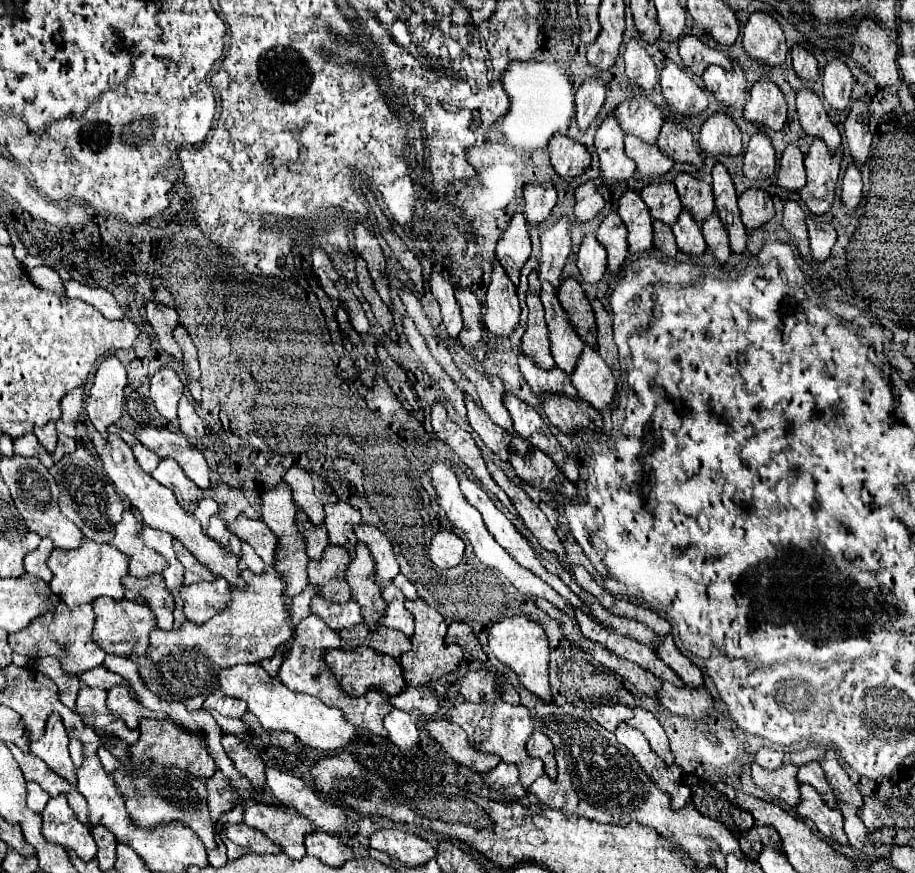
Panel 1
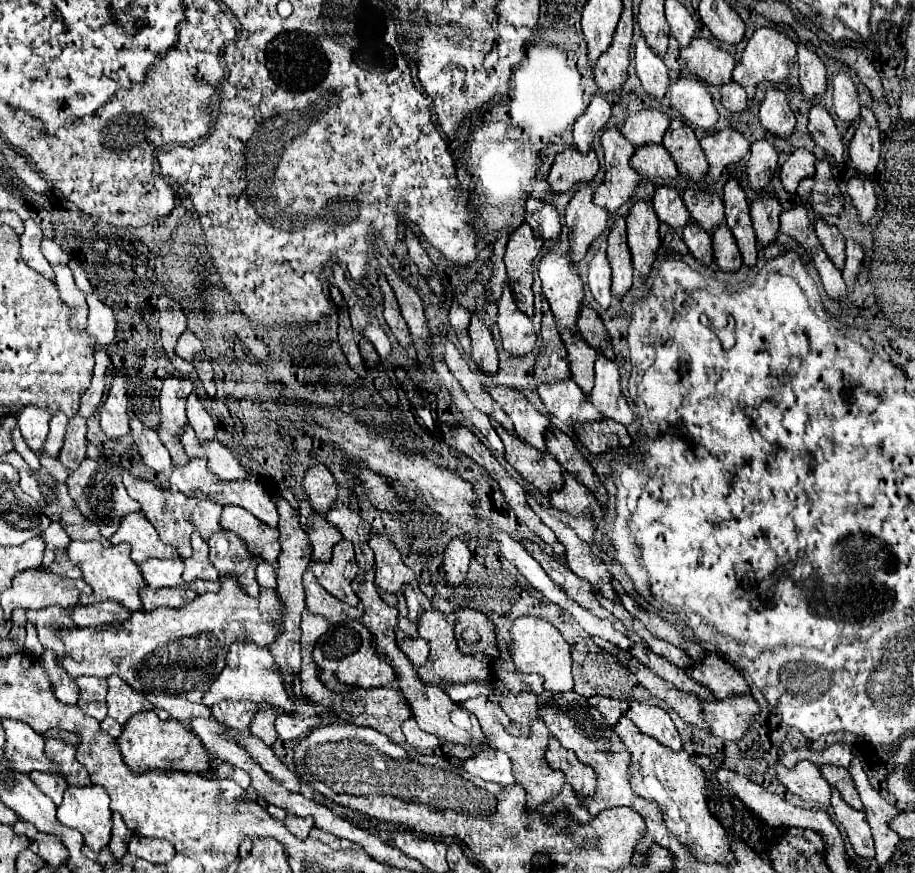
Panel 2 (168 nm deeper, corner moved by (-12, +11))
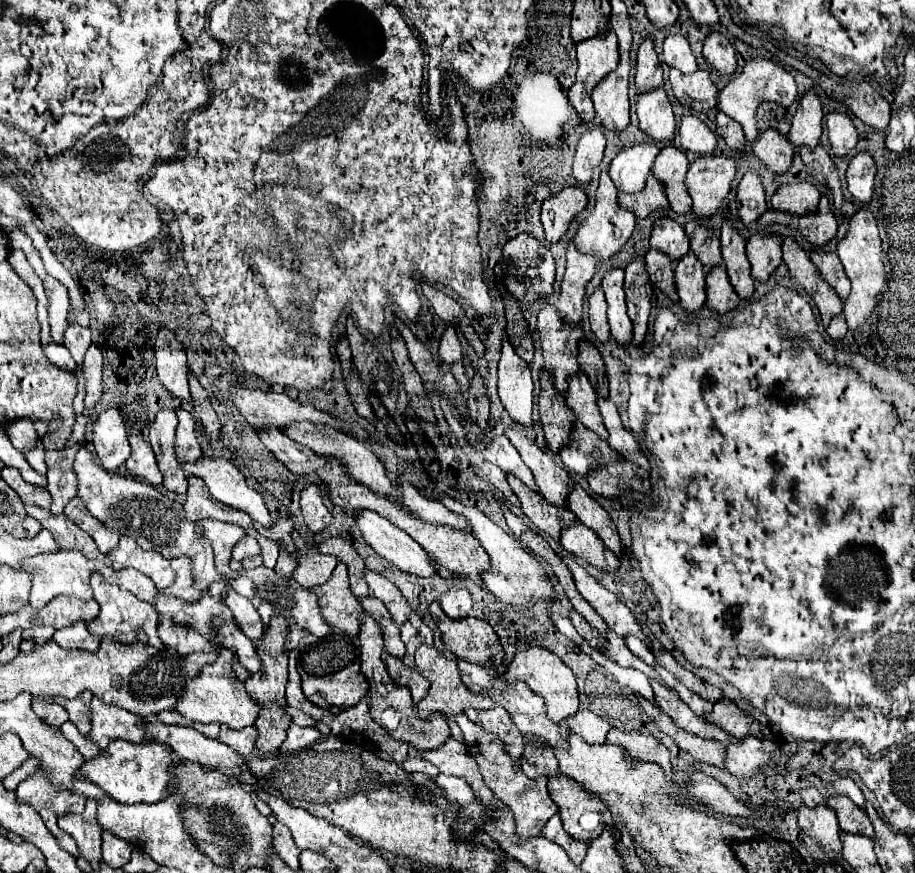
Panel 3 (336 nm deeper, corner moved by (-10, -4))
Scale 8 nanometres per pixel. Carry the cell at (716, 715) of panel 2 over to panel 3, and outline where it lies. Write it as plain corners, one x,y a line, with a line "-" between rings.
748,735
746,739
728,745
726,769
740,779
750,777
750,775
758,773
758,769
770,761
772,749
774,749
772,741

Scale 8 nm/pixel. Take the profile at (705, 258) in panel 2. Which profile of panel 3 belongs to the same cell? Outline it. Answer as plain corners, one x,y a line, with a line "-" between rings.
694,253
684,255
676,265
676,289
680,305
686,311
696,311
706,301
706,271

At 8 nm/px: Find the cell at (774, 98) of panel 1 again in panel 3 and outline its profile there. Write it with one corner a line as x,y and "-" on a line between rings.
766,129
764,133
760,133
760,137
756,139
752,151
774,171
774,173
784,173
790,163
792,163
792,153
794,147
792,143
780,135
776,129

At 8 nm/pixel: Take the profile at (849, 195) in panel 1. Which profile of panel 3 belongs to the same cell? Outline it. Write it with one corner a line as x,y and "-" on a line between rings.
858,209
854,217
850,217
850,229
846,237
838,243
838,257
846,269
848,279
852,281
852,291
844,301
844,317
848,327
858,329
872,313
876,305
876,295
880,295
884,285
884,267
882,267
882,245
880,245
878,225
874,215
868,209

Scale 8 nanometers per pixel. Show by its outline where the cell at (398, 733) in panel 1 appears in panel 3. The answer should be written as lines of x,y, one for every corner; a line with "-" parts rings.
412,749
412,751
406,755
406,761
404,761
402,767
404,767
408,773
420,771
420,773
426,773
426,775
430,775
430,777
436,777
436,775
438,775
438,769
436,769
432,763
426,763
426,759
422,759
422,757
420,757
420,751
416,751
416,749

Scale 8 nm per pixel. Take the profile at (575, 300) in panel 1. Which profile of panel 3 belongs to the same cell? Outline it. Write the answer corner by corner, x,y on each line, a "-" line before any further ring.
588,339
580,341
580,355
578,355
578,363
580,369
588,375
588,379
592,381
596,393
600,397
608,397
608,377
606,377
606,369
604,369
604,361
600,357
600,351
594,347
594,343
590,343

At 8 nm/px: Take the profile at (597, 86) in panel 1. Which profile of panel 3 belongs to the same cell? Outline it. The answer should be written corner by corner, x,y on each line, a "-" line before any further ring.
590,127
576,145
574,155
574,177
578,183
588,183
592,179
594,167
600,165
606,147
606,137
600,127

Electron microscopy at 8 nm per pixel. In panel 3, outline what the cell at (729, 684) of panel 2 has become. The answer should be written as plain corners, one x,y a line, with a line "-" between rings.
720,699
720,703
714,705
714,709
708,715
708,721
722,727
726,733
742,739
746,735
760,735
758,733
758,721
744,713
734,701
730,699

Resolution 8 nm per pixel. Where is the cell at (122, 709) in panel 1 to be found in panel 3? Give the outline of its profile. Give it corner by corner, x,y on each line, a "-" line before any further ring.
92,699
92,731
88,737
96,741
100,749
106,749
110,741
114,739
126,739
132,743
144,743
146,735
142,735
142,717
122,709
114,707
114,703
102,703
102,699

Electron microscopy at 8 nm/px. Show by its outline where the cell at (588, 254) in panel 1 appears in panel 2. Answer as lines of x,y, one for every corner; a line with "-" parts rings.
598,248
592,262
590,262
590,270
588,270
588,284
590,284
590,292
594,296
594,300
602,306
608,308
612,302
612,294
610,294
610,274
612,270
608,268
608,258
604,248

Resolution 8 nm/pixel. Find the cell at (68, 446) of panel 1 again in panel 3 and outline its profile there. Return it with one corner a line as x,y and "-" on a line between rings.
82,441
74,443
72,447
66,447
64,451
48,451
46,453
46,465
48,465
48,491
52,495
52,507
50,511
54,515
60,515
66,507
66,503
76,497
78,479
74,475
74,455
82,447

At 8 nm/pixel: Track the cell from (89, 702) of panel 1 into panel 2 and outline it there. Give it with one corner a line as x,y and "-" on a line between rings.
78,676
76,686
80,690
78,696
78,706
84,714
96,718
98,722
106,718
106,680
104,678
96,678
96,676

